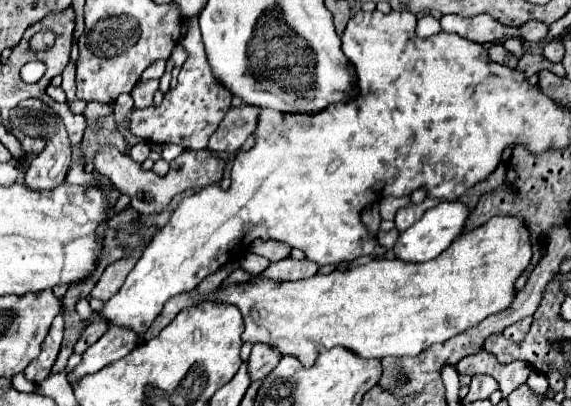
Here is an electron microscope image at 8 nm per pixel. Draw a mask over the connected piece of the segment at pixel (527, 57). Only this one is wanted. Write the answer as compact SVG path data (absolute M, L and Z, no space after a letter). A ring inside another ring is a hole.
M525 53L517 65L517 69L523 72L526 78L530 78L535 73L544 69L552 70L553 67L553 64L543 55L534 56L530 53Z

